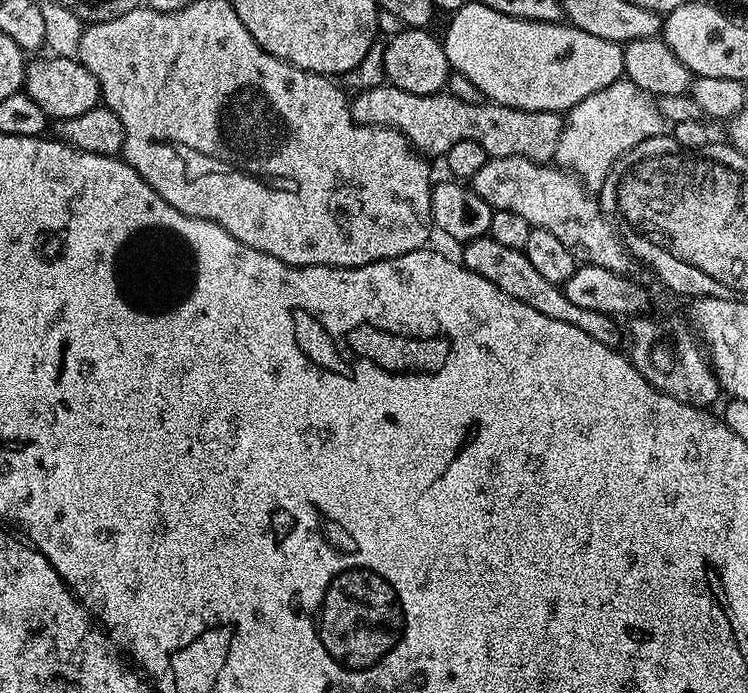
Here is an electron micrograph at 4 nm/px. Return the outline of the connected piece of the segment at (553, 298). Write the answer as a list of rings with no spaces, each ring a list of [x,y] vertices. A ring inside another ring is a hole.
[[[487,236],[467,241],[461,251],[460,260],[464,267],[480,277],[486,278],[487,281],[498,286],[512,298],[517,298],[520,302],[533,307],[538,313],[545,314],[548,318],[557,319],[558,322],[568,322],[572,326],[577,326],[578,330],[589,334],[590,338],[602,342],[603,345],[615,348],[620,346],[622,330],[621,328],[619,330],[617,326],[619,323],[613,317],[600,311],[585,310],[582,306],[570,302],[561,287],[547,281],[539,274],[521,249],[499,245],[498,242],[494,242],[492,237]]]

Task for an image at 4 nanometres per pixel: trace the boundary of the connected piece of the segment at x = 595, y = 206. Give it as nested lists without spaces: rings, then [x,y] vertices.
[[[493,156],[472,176],[470,187],[494,210],[510,210],[510,214],[526,218],[533,228],[550,230],[581,265],[602,266],[621,274],[633,267],[632,257],[622,247],[612,225],[604,219],[599,199],[580,179],[559,166],[536,164],[521,156]]]

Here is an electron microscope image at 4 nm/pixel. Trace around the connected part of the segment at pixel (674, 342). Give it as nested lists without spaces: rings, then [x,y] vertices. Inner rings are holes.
[[[644,314],[633,319],[626,332],[632,335],[632,365],[660,392],[670,398],[692,404],[696,408],[707,409],[708,404],[722,396],[720,379],[712,369],[711,363],[695,331],[680,320],[651,320],[651,315]]]

